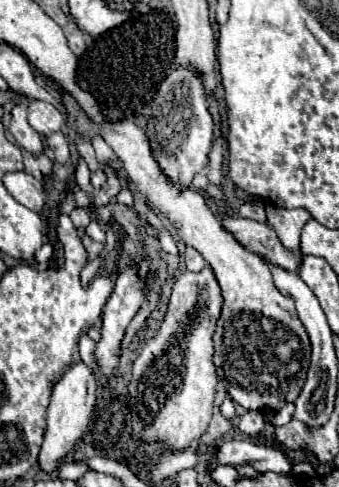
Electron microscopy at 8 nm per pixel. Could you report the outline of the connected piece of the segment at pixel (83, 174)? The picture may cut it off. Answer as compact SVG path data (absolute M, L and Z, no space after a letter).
M79 158L79 162L77 162L75 176L77 176L77 184L81 186L81 190L89 196L89 200L93 200L97 192L95 192L93 184L91 184L91 174L89 174L89 168L87 168L87 164L85 164L85 160L83 160L83 158Z

